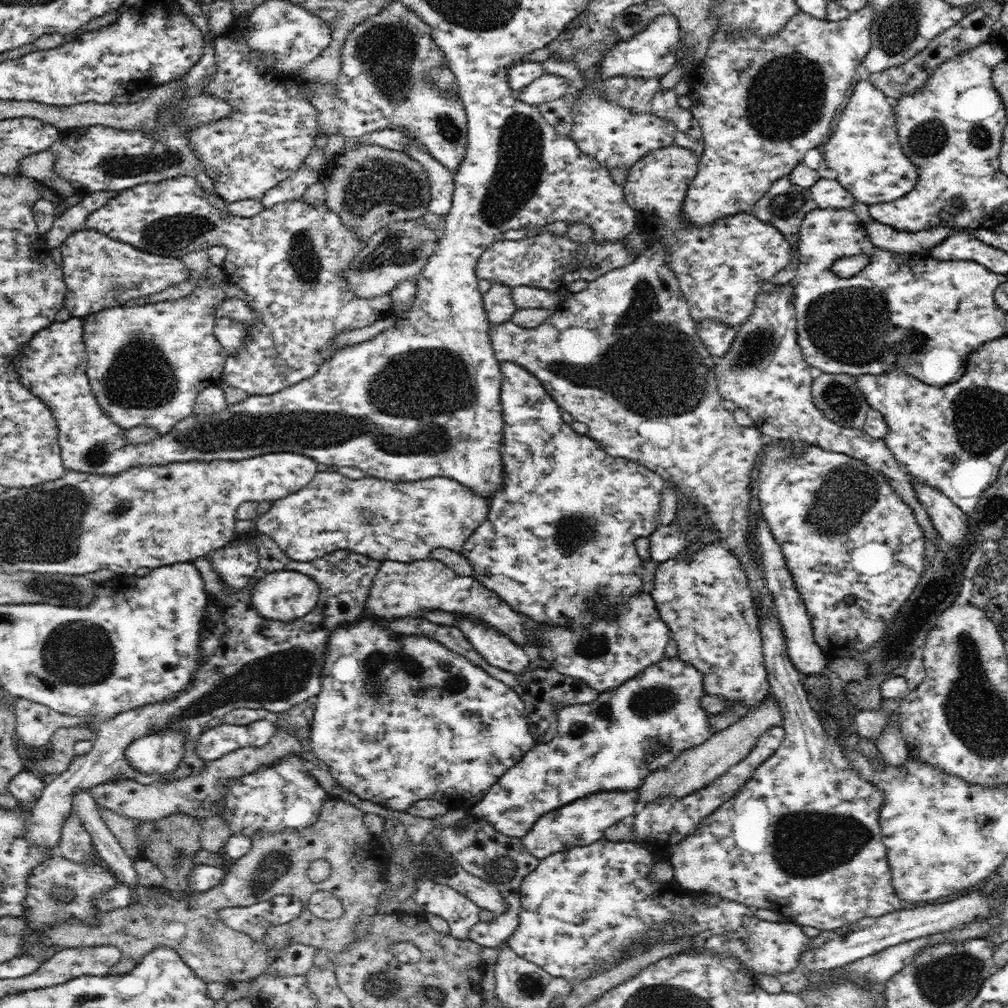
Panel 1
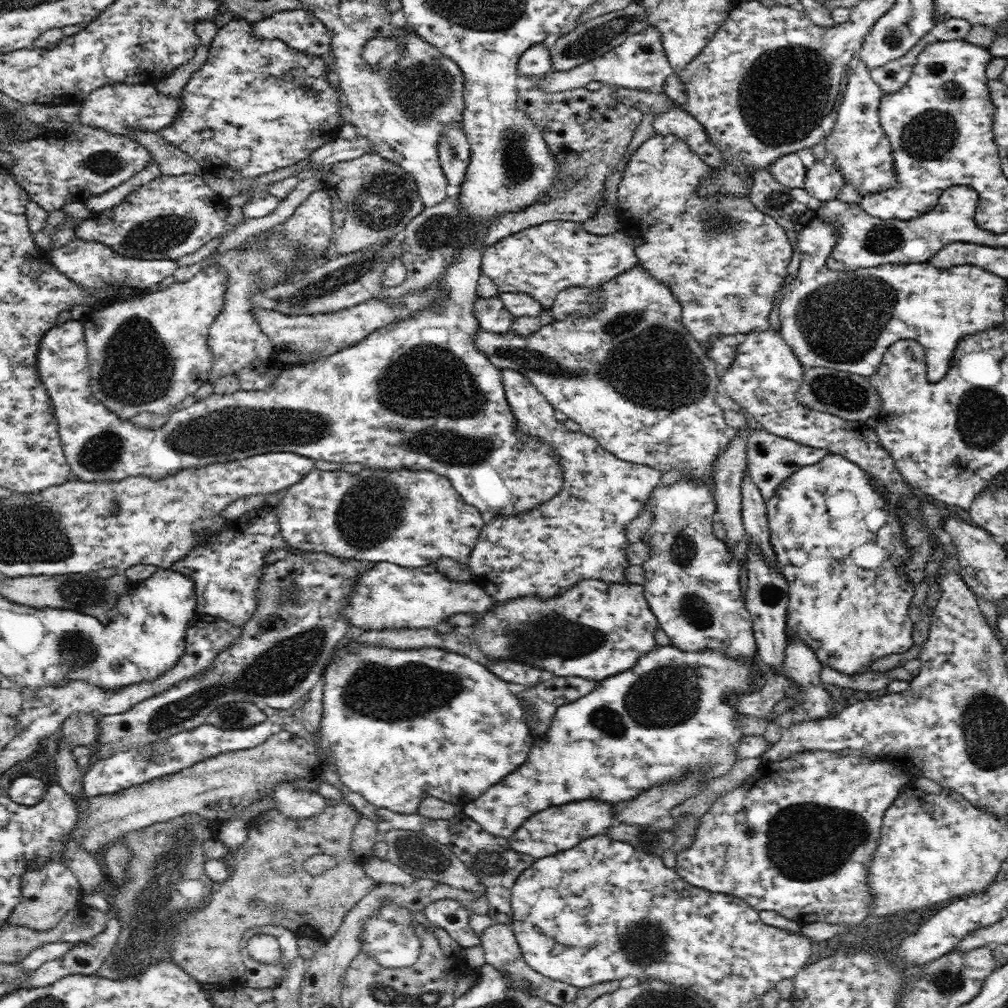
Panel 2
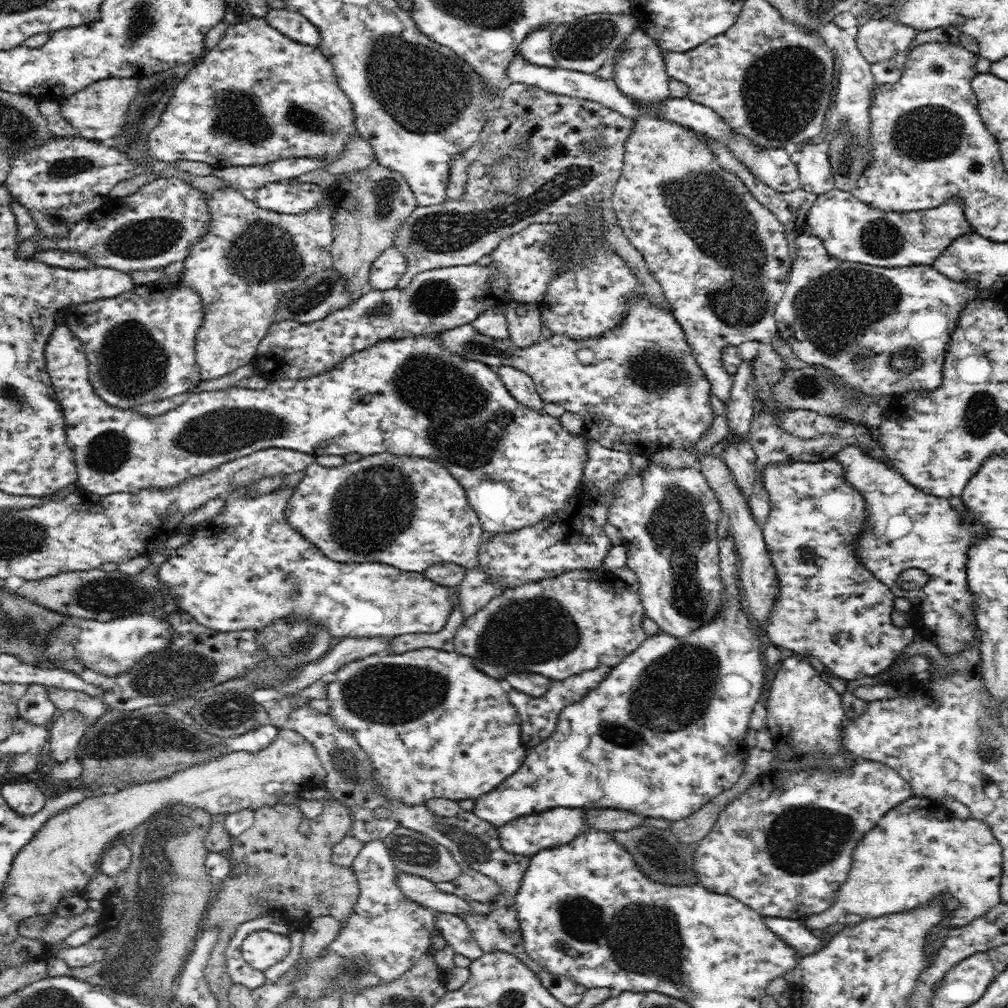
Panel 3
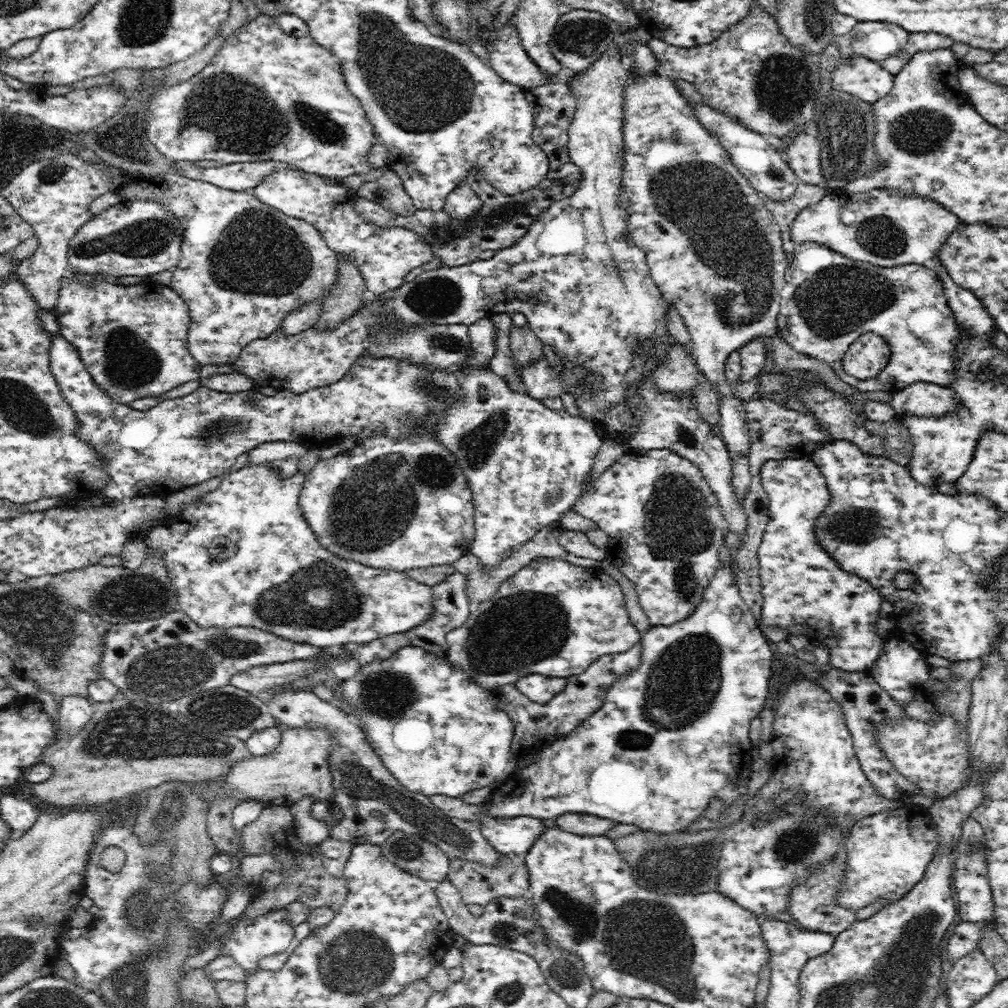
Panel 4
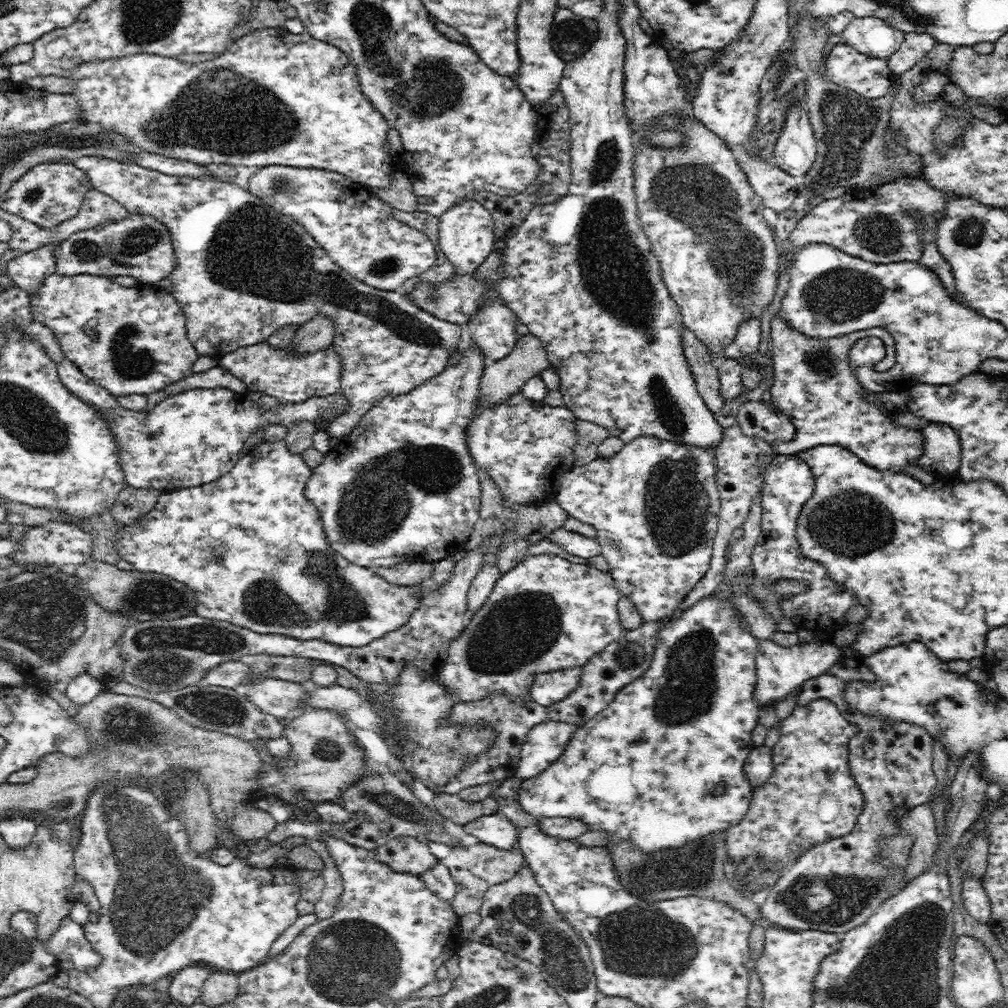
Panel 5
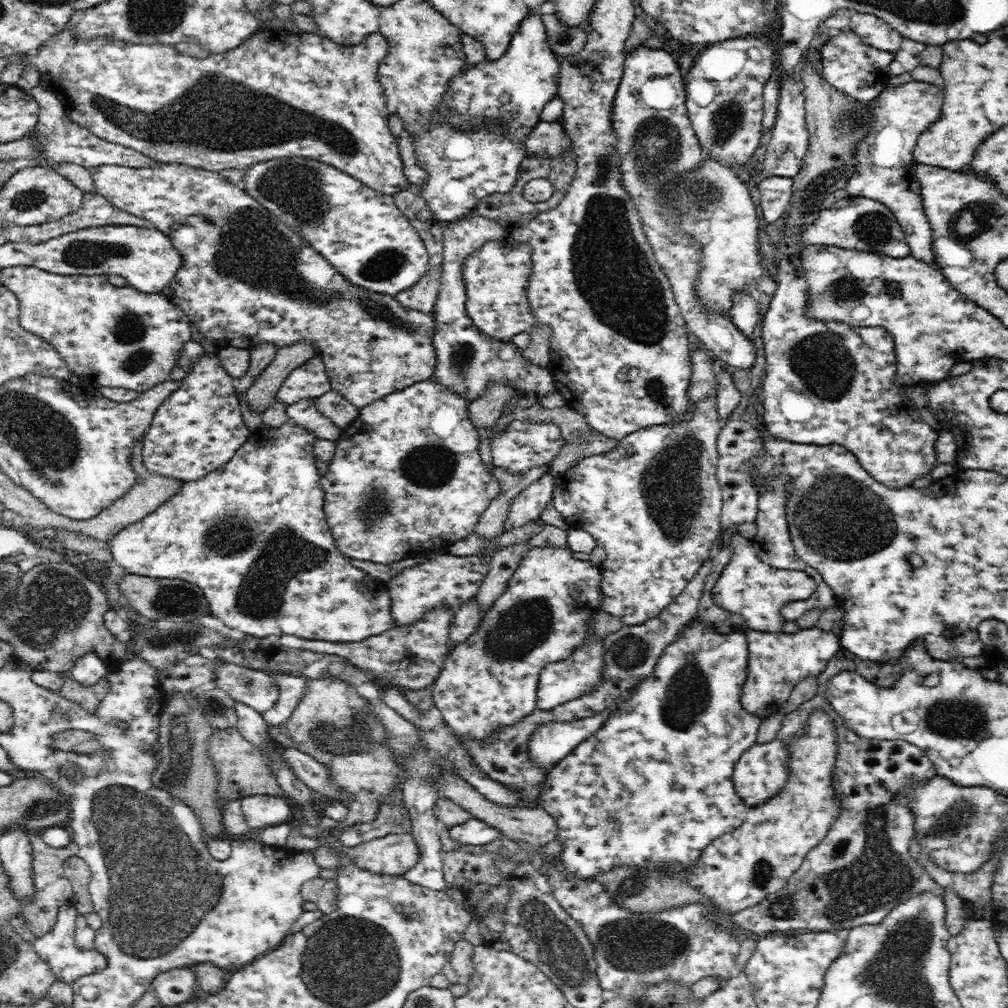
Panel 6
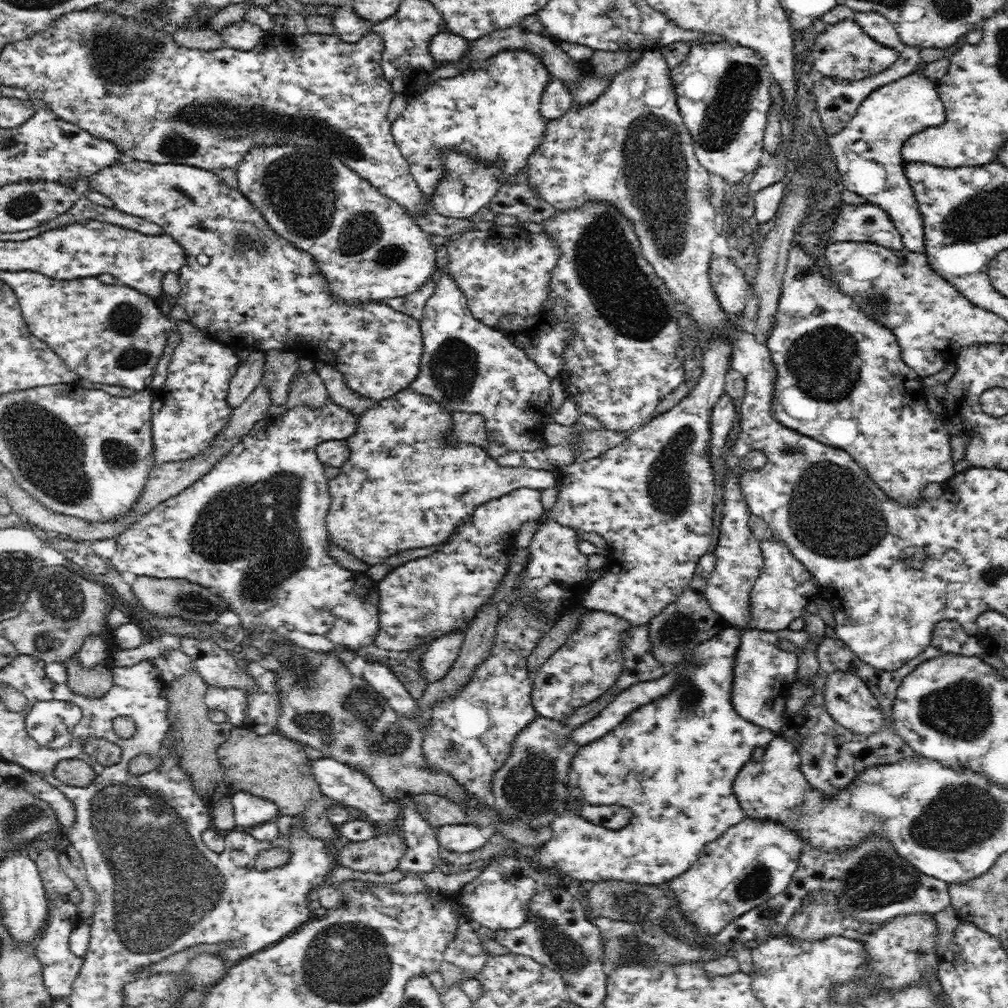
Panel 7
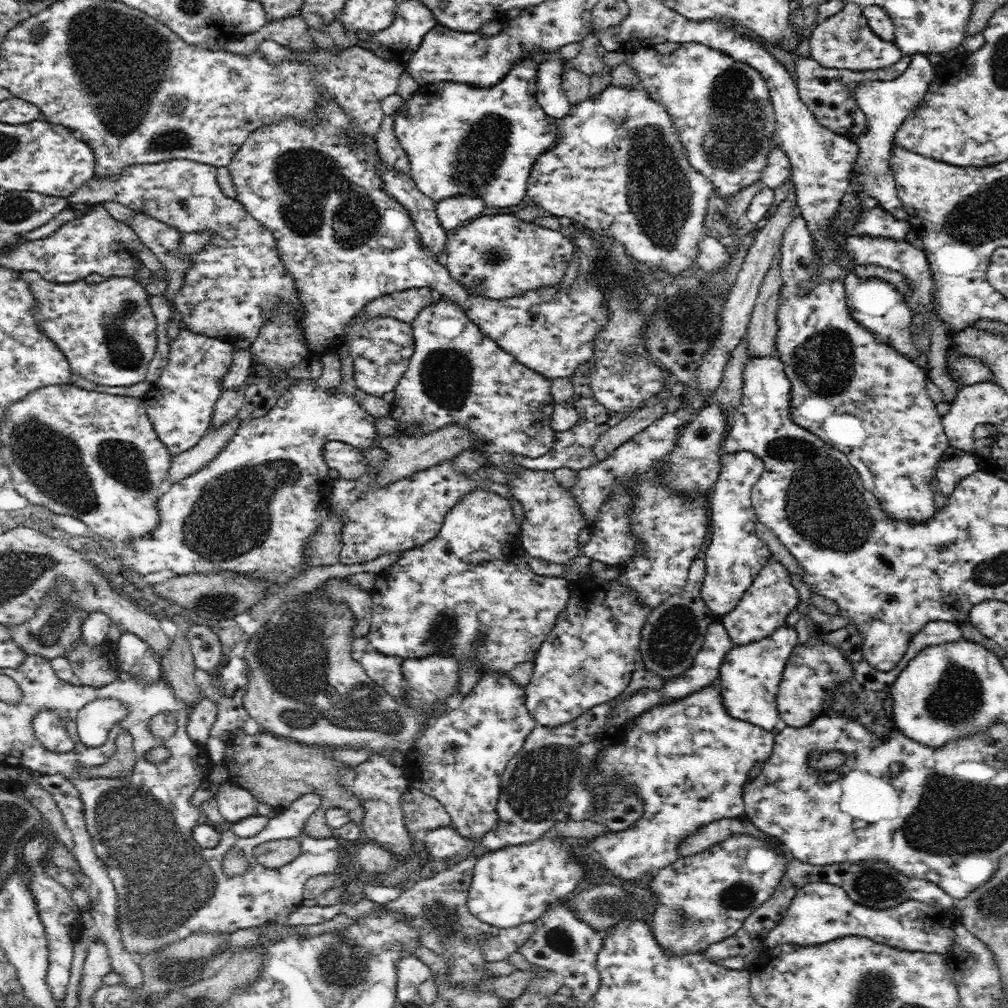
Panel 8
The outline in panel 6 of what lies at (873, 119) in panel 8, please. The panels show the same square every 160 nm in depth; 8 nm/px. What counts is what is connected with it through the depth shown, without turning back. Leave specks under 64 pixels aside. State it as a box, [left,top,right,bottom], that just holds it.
[846,81,945,267]

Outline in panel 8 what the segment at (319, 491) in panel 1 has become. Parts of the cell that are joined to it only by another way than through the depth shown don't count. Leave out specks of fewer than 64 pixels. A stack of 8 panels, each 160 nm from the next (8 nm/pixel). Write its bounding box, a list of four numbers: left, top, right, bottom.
[329,414,510,564]

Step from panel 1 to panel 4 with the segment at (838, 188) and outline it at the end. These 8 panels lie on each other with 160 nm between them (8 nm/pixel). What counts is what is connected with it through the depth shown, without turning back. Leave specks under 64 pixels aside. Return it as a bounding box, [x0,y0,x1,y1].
[785,131,828,188]

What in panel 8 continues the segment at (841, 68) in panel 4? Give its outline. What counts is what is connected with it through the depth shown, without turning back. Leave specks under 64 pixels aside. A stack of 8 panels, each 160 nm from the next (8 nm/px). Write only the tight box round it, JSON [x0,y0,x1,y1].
[808,2,903,70]

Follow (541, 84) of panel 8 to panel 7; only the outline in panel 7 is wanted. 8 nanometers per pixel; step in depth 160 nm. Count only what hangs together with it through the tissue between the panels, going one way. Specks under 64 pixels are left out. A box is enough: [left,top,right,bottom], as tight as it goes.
[541,77,573,120]

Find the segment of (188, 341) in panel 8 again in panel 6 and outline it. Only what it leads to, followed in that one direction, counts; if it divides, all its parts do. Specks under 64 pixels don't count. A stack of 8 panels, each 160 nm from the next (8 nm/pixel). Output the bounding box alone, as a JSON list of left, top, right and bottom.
[143,353,251,482]

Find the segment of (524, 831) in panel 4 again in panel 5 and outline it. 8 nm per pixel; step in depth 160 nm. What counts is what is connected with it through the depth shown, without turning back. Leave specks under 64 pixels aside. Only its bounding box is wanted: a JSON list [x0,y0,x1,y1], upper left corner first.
[463,812,518,850]

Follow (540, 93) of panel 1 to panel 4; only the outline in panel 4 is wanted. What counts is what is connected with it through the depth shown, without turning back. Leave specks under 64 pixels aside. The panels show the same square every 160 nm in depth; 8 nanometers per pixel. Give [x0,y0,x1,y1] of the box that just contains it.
[619,73,789,456]

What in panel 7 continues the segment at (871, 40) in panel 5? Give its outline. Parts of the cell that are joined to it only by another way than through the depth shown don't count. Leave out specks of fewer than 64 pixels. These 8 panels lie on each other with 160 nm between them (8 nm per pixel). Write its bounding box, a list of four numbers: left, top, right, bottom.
[853,10,903,53]

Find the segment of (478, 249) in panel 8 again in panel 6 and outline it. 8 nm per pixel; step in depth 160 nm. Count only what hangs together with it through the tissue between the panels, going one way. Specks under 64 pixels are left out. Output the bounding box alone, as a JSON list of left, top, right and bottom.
[462,235,536,342]

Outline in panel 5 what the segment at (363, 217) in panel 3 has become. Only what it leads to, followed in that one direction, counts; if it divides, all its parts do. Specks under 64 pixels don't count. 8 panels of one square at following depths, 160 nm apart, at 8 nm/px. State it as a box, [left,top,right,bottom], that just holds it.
[288,170,418,353]

